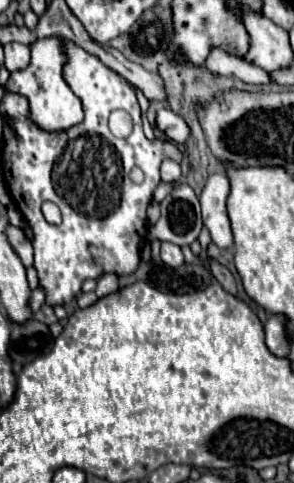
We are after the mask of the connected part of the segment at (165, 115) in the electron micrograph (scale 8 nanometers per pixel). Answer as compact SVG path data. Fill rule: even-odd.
M166 107L158 109L156 127L162 133L166 133L166 137L170 141L174 141L174 143L184 143L188 139L188 135L190 135L190 127L186 127L186 121L180 115L176 115L170 109L166 109ZM158 119L160 119L160 125L158 125Z

